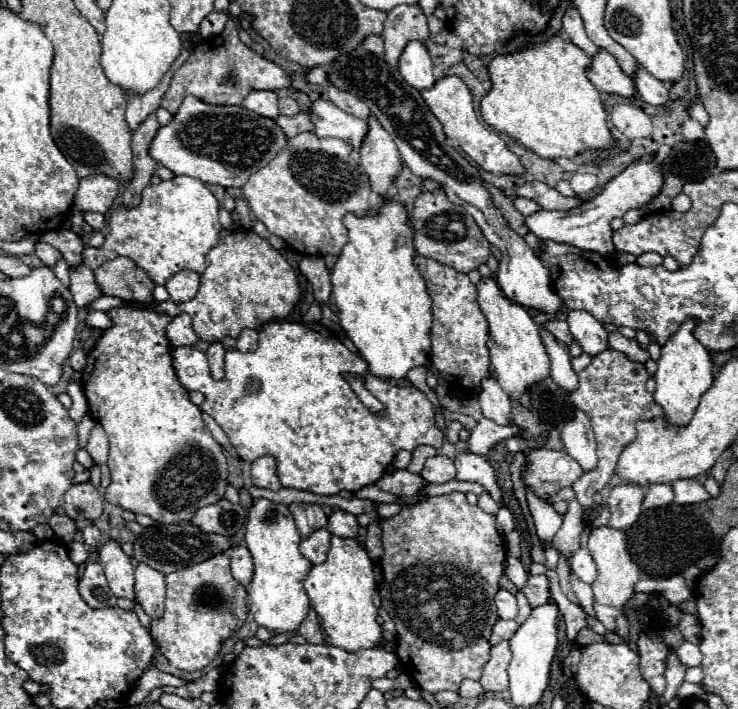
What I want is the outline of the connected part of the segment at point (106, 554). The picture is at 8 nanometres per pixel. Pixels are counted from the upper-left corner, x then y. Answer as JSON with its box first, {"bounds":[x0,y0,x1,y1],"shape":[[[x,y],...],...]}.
{"bounds":[99,539,133,599],"shape":[[[109,539],[101,549],[99,549],[99,563],[105,569],[107,583],[111,591],[117,597],[127,597],[133,599],[133,565],[125,551],[121,549],[121,543],[117,539]]]}

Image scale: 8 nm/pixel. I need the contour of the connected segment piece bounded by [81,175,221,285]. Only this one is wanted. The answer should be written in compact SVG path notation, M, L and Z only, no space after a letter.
M181 175L157 185L147 185L137 207L125 207L123 203L113 207L105 243L99 249L85 247L81 253L83 265L95 271L103 263L125 255L147 271L157 285L165 285L181 269L203 273L205 255L217 245L219 231L219 201L215 195L199 179Z

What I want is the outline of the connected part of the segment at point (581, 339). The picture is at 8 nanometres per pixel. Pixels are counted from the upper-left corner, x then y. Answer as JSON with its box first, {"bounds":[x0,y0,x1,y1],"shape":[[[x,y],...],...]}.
{"bounds":[565,311,609,355],"shape":[[[569,311],[565,321],[569,323],[569,331],[573,339],[583,347],[585,353],[597,355],[609,347],[607,331],[603,325],[587,311]]]}

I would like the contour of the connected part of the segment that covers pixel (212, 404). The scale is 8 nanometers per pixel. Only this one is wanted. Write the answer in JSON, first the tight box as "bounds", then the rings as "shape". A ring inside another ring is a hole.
{"bounds":[173,321,445,495],"shape":[[[269,321],[259,329],[259,347],[251,353],[229,349],[225,353],[225,379],[215,381],[211,377],[205,353],[195,347],[175,347],[173,367],[185,389],[201,391],[205,401],[201,411],[211,415],[217,425],[227,433],[231,445],[239,457],[253,463],[261,455],[273,455],[277,459],[279,481],[287,489],[311,491],[315,495],[337,495],[339,491],[359,491],[377,483],[385,469],[393,463],[397,451],[413,451],[419,445],[441,447],[445,435],[435,425],[435,409],[423,391],[415,385],[391,385],[387,379],[379,379],[369,373],[367,361],[351,353],[329,329],[321,323],[291,323]],[[345,375],[365,377],[365,387],[385,405],[385,413],[377,415],[369,411]]]}

